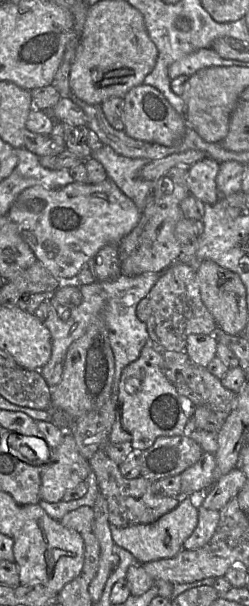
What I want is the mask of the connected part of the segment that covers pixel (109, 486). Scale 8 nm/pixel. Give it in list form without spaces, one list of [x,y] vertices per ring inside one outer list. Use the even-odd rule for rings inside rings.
[[[103,448],[97,450],[88,461],[96,475],[99,492],[107,500],[110,525],[125,528],[138,524],[151,524],[176,508],[180,502],[179,497],[162,496],[154,493],[154,482],[143,476],[135,479],[124,478],[119,465],[108,457]]]

